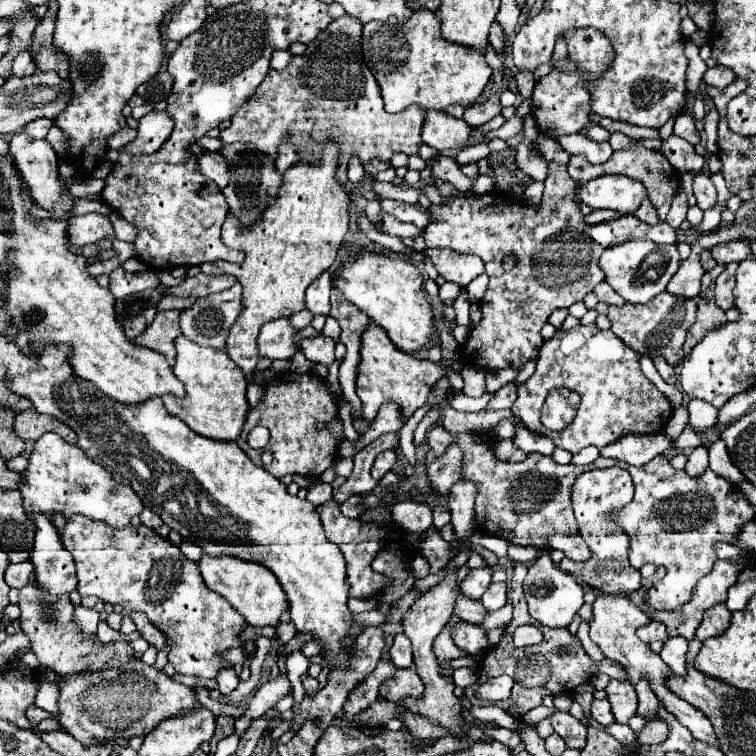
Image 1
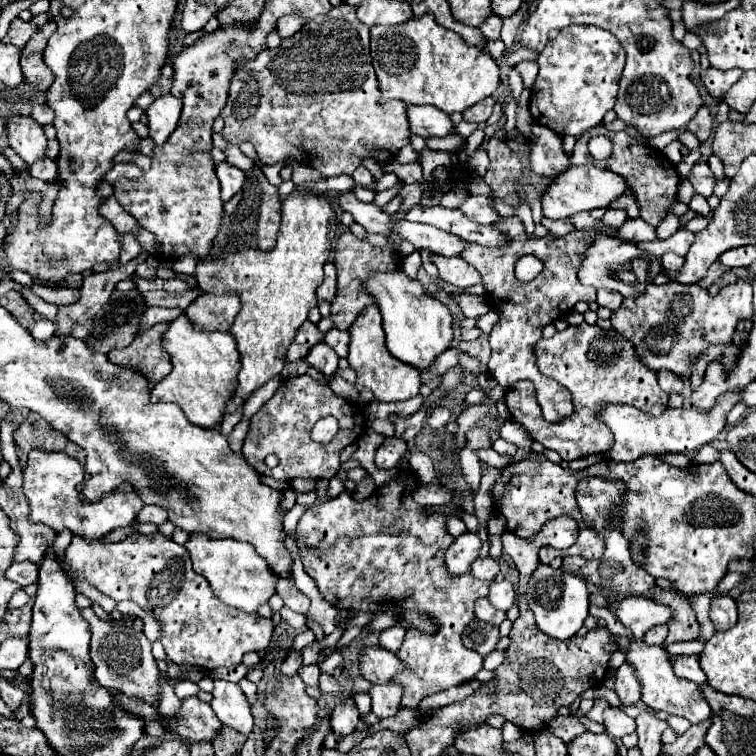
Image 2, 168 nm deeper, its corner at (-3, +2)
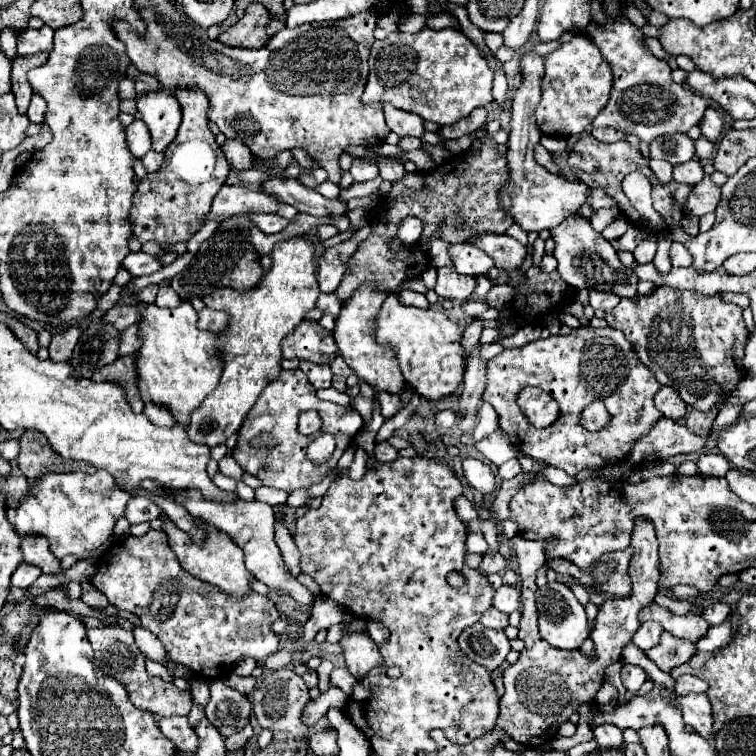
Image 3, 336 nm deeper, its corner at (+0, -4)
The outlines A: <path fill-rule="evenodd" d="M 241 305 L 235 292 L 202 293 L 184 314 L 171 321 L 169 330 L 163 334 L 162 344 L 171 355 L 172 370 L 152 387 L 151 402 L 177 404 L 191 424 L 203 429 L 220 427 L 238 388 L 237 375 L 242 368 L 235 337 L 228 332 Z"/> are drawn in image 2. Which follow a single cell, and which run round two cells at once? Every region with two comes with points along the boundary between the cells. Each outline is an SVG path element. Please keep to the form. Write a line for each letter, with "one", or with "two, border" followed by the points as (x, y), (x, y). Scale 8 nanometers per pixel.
A: two, border (184, 313), (197, 329), (227, 331)

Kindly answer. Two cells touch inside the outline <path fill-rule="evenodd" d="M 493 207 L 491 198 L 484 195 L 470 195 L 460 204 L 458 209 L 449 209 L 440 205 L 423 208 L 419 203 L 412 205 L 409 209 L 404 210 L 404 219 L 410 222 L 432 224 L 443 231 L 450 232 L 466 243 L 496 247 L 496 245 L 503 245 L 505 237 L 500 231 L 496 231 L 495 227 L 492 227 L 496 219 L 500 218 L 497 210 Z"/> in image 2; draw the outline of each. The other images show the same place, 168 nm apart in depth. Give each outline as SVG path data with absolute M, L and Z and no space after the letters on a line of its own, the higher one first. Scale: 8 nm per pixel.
M470 195L460 204L458 209L470 220L479 224L493 225L496 219L500 218L497 210L493 207L491 198L484 195Z
M418 203L404 210L404 219L410 222L432 224L466 243L496 247L496 245L503 245L505 241L504 235L496 231L495 227L470 220L460 209L449 209L440 205L423 208Z

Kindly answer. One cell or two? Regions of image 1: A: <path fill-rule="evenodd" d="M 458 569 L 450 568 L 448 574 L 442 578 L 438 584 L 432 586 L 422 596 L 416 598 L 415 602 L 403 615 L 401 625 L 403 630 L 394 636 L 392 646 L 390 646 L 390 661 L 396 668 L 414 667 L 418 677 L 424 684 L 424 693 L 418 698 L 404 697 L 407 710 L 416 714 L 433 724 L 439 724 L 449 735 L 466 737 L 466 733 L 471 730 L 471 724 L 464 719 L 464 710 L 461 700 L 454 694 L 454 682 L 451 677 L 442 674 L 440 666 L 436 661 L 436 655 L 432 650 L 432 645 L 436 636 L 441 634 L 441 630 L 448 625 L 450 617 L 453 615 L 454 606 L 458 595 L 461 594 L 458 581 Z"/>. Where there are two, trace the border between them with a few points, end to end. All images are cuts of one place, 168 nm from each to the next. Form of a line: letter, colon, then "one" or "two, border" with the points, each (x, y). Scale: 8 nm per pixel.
A: two, border (401, 632), (410, 642), (413, 666)

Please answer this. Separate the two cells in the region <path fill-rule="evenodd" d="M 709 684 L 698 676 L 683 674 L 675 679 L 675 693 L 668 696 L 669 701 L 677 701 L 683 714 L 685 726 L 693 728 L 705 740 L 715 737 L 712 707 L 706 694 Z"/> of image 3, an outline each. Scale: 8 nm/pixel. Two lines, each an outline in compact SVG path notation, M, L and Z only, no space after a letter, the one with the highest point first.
M683 674L675 679L674 694L684 697L688 694L706 693L708 687L709 684L704 679L692 674Z
M706 693L688 694L684 697L672 694L668 696L668 699L669 701L677 701L677 705L679 705L679 709L683 714L685 726L693 728L693 733L699 734L702 738L705 738L705 740L712 741L713 737L715 737L714 730L712 729L714 718L712 717L713 713L710 700Z

